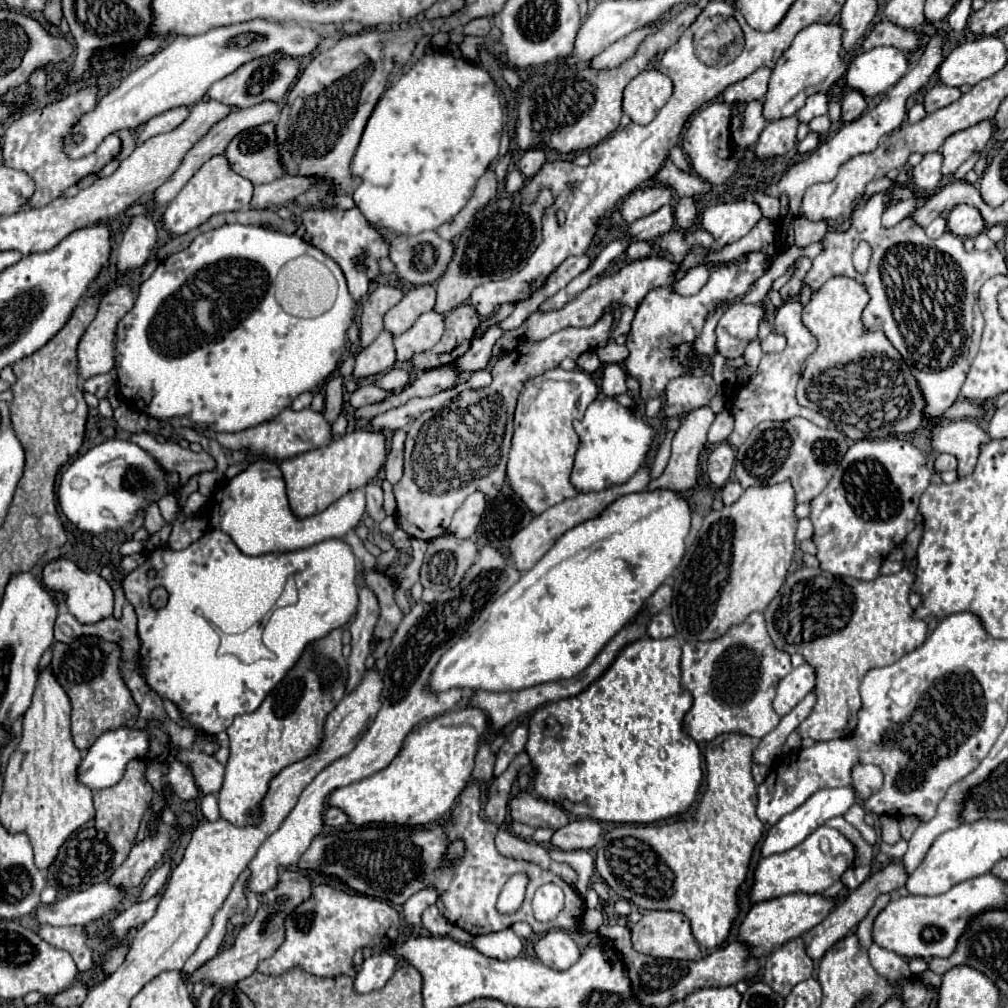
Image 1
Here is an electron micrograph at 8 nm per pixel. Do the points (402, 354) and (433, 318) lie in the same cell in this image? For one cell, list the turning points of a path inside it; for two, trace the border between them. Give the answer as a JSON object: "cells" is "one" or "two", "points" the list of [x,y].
{"cells":"one","points":[[402,348]]}

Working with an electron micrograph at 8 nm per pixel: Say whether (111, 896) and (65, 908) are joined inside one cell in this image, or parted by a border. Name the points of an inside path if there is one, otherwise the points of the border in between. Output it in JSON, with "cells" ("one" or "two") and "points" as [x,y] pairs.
{"cells":"one","points":[[96,899]]}

